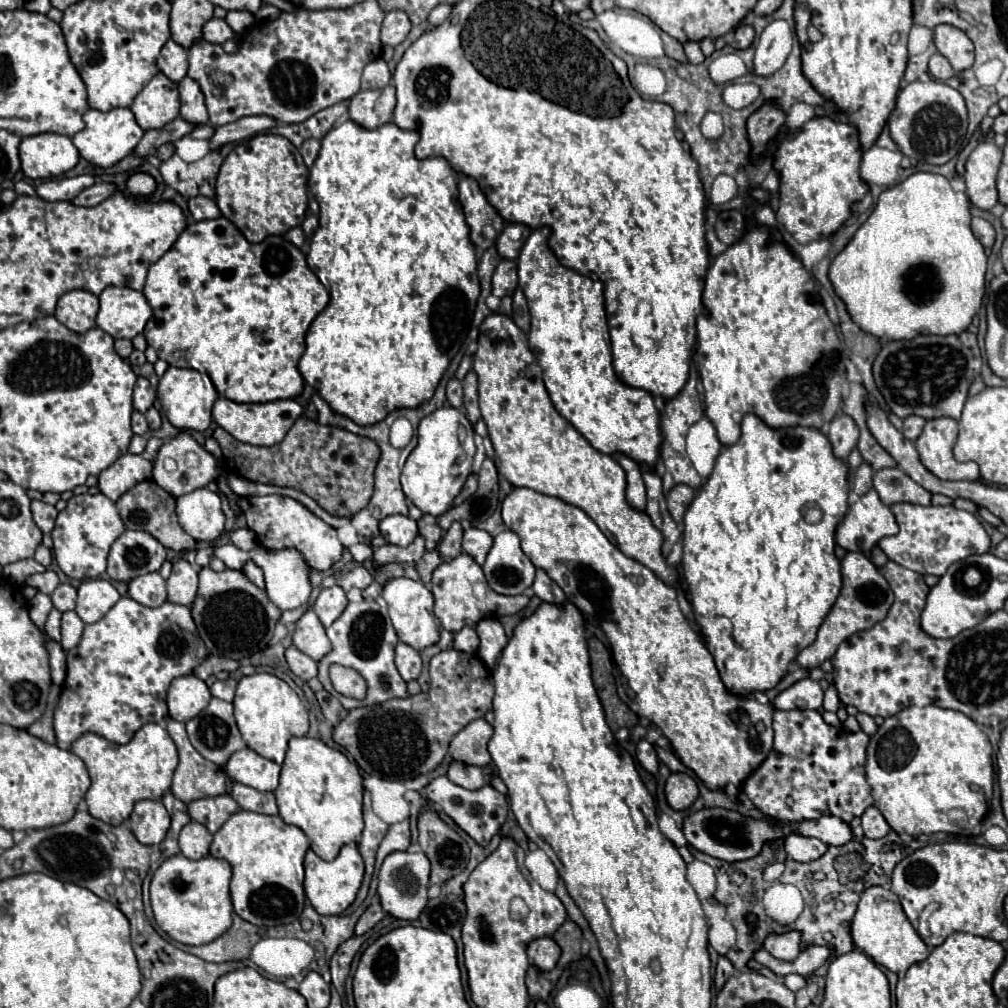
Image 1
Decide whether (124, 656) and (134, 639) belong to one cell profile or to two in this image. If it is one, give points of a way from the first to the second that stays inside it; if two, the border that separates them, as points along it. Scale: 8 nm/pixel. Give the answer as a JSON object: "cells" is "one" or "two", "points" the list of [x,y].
{"cells":"one","points":[[127,648]]}

